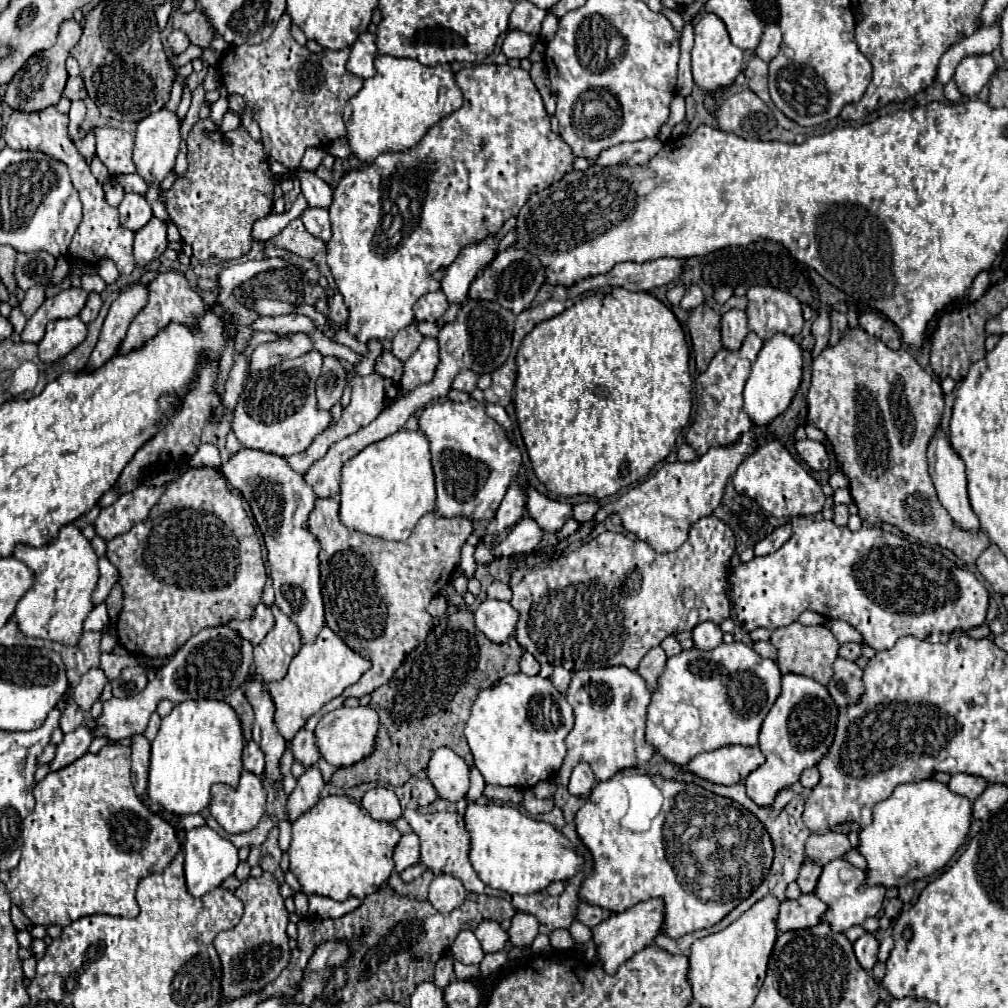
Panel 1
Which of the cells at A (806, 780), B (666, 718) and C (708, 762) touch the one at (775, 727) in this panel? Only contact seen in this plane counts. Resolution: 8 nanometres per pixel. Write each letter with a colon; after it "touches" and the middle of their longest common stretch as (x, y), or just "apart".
A: touches (804, 769)
B: touches (769, 709)
C: touches (758, 765)

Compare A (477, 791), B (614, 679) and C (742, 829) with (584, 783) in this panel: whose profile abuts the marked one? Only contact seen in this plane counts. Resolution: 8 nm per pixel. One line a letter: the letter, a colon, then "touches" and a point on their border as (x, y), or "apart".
A: apart
B: touches (587, 765)
C: touches (591, 790)

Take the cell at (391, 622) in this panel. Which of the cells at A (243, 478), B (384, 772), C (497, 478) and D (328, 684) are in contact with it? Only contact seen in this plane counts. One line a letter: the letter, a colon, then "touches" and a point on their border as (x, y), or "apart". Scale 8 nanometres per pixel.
A: touches (318, 559)
B: touches (403, 660)
C: touches (453, 517)
D: touches (353, 651)

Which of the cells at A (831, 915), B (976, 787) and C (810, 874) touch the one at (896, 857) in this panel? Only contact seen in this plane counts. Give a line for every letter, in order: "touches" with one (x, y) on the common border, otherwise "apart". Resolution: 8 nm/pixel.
A: touches (872, 884)
B: touches (959, 793)
C: apart

